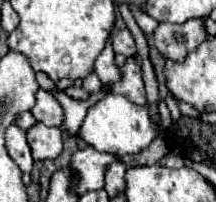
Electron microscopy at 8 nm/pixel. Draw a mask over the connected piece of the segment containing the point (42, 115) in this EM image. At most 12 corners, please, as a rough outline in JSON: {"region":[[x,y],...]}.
{"region":[[43,89],[31,113],[49,127],[63,125],[59,101]]}

